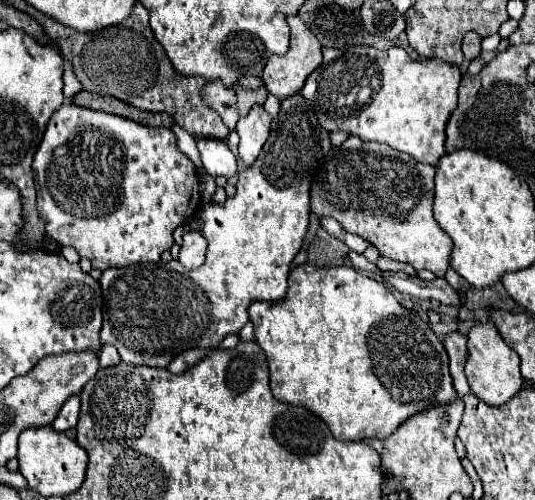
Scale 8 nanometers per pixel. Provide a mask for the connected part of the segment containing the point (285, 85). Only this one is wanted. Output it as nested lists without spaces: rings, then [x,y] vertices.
[[[287,16],[287,24],[291,26],[291,40],[289,40],[289,50],[285,56],[273,56],[269,58],[269,62],[263,68],[263,82],[267,86],[267,90],[283,100],[295,92],[299,92],[307,80],[307,76],[321,64],[323,54],[321,54],[321,44],[317,44],[317,38],[313,36],[313,32],[309,32],[309,28],[303,24],[303,20],[299,16]]]

